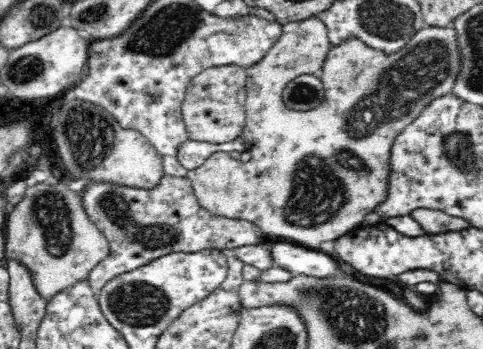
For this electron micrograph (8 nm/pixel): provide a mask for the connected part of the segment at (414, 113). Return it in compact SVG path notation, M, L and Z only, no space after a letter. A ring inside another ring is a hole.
M451 25L428 26L408 40L408 45L389 54L365 45L357 37L348 37L339 45L332 44L322 63L322 75L318 77L324 86L324 101L298 113L286 104L280 105L278 83L268 85L268 61L280 61L280 39L277 39L268 53L247 69L243 137L251 146L251 160L244 163L232 158L229 152L218 151L200 167L187 170L199 204L217 216L252 222L269 240L290 241L309 249L317 249L320 243L339 239L362 225L372 209L388 196L390 149L396 137L422 113L432 97L452 92L460 69L456 35ZM342 151L350 151L354 157L336 155Z

